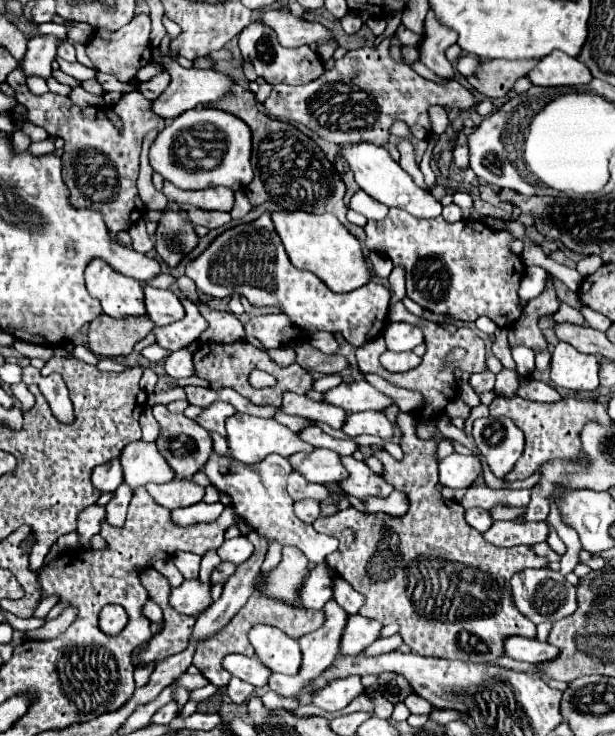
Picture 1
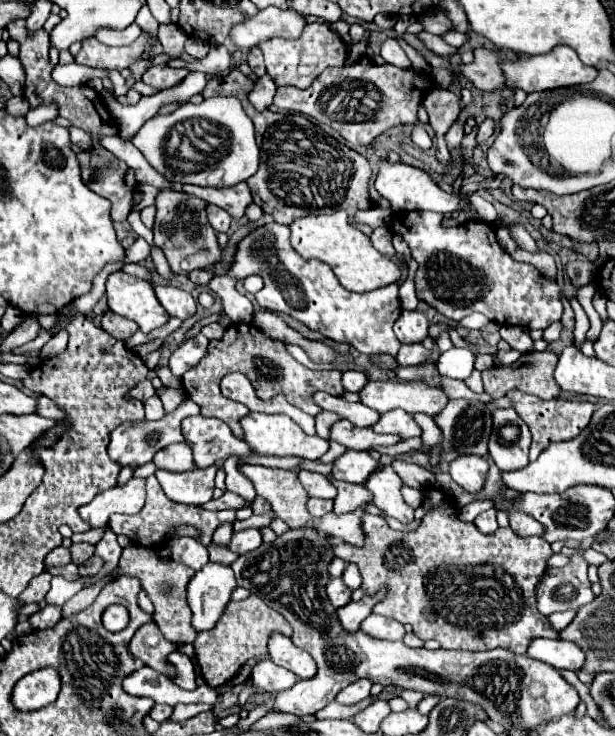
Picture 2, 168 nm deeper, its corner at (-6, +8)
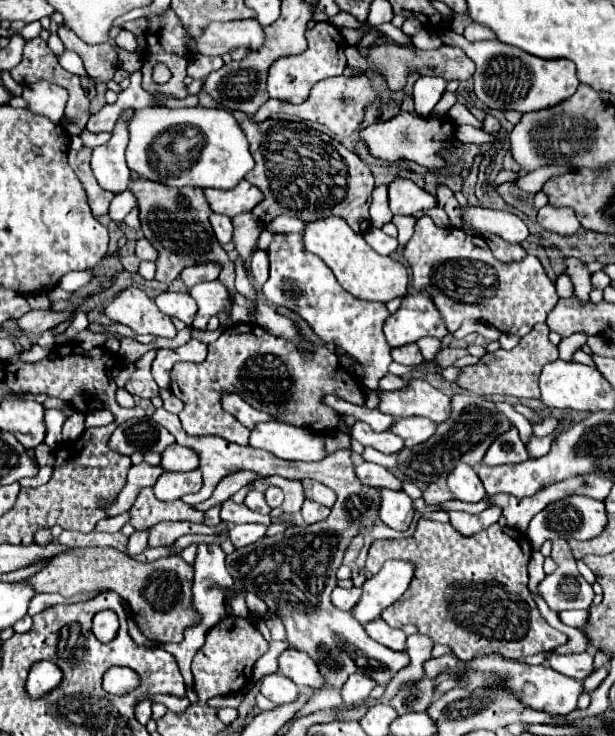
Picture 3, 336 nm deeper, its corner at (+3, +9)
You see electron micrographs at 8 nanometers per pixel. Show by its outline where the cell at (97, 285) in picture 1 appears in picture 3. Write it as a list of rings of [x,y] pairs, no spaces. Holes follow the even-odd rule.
[[[128,286],[118,292],[112,302],[106,306],[104,314],[112,322],[130,326],[136,334],[154,334],[164,338],[174,338],[176,328],[172,320],[158,312],[158,306],[136,286]]]

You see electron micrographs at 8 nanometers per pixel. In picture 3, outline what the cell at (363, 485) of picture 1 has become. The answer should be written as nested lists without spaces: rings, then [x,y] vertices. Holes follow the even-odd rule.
[[[378,488],[380,492],[380,520],[394,530],[406,530],[414,518],[414,506],[406,492]]]

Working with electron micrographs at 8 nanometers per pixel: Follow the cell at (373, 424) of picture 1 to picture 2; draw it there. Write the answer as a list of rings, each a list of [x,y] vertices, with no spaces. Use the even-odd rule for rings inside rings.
[[[395,409],[389,413],[383,413],[379,423],[373,425],[373,429],[377,433],[391,433],[391,435],[399,435],[401,439],[409,439],[409,437],[421,437],[421,427],[415,423],[413,415],[403,411],[403,409]]]

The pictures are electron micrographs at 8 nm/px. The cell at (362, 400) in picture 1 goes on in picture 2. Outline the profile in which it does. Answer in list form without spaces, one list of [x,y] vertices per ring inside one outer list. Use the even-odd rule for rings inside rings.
[[[369,381],[359,397],[363,405],[379,413],[405,409],[407,413],[427,413],[431,417],[443,411],[449,401],[441,387],[425,381]]]

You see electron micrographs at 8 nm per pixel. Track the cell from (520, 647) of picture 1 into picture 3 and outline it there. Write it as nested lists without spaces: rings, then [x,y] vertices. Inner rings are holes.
[[[544,652],[546,664],[560,674],[566,674],[574,680],[584,680],[592,672],[594,656],[590,652],[582,654],[558,654],[558,652]]]

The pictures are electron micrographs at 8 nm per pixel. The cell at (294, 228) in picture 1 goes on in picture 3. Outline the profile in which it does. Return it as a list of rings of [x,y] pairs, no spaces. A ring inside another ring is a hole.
[[[328,216],[314,222],[306,222],[302,232],[304,248],[316,256],[320,256],[334,276],[338,278],[340,286],[356,298],[374,300],[374,302],[388,302],[392,298],[404,296],[408,290],[408,268],[390,256],[376,254],[362,236],[358,236],[344,218]]]

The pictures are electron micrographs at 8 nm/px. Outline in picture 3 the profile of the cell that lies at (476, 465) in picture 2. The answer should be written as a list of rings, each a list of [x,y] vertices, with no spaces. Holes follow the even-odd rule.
[[[458,464],[448,474],[448,488],[452,490],[454,498],[462,502],[480,502],[486,496],[486,490],[482,486],[482,480],[468,464]]]

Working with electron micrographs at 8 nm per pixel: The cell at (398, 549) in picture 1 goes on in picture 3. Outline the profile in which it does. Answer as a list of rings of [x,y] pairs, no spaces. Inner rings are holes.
[[[418,520],[416,530],[410,538],[394,540],[374,540],[364,570],[376,574],[388,560],[404,560],[414,566],[414,580],[410,582],[406,594],[402,594],[392,606],[384,608],[382,620],[392,628],[402,628],[412,624],[420,634],[430,636],[436,644],[448,646],[458,658],[470,660],[478,654],[500,652],[506,658],[522,658],[546,650],[554,650],[568,638],[552,628],[538,612],[536,602],[528,592],[528,560],[532,546],[524,534],[514,528],[492,524],[474,536],[462,536],[452,524],[442,524],[434,520]]]

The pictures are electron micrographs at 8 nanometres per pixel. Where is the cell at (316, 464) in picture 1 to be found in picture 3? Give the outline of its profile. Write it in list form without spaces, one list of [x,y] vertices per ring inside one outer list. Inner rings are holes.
[[[356,458],[356,462],[354,462],[354,474],[366,486],[374,486],[374,488],[382,486],[382,488],[394,488],[394,490],[402,488],[400,480],[390,470],[386,470],[384,466],[378,466],[374,462],[366,462],[366,460]]]

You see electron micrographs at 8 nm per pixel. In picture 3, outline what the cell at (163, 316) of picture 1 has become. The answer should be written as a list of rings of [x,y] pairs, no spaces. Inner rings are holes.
[[[162,292],[160,296],[154,298],[154,304],[170,318],[182,320],[186,326],[192,324],[194,314],[198,306],[194,304],[194,298],[184,292]]]

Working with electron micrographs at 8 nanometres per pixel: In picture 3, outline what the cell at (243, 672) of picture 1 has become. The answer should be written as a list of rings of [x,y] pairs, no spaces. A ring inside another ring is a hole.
[[[274,672],[274,674],[266,674],[260,680],[260,692],[268,700],[272,700],[274,704],[286,704],[286,702],[296,700],[300,690],[298,690],[298,686],[290,678]]]

